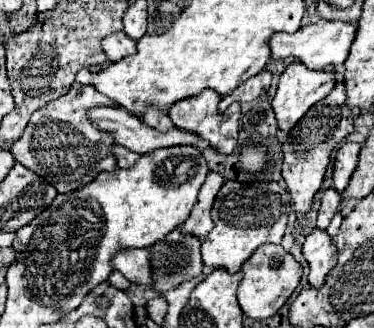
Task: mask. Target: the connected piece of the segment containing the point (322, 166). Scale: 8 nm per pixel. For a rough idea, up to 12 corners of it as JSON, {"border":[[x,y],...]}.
{"border":[[341,73],[289,131],[281,175],[301,221],[353,131]]}

